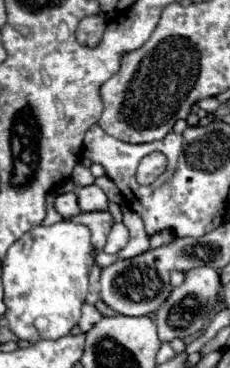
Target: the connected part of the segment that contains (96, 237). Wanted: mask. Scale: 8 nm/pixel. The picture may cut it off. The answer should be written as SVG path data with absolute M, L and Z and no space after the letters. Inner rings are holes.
M95 211L95 213L81 213L77 217L73 217L71 221L87 225L91 231L91 243L95 249L101 249L107 241L107 233L111 231L113 225L113 217L107 211Z

